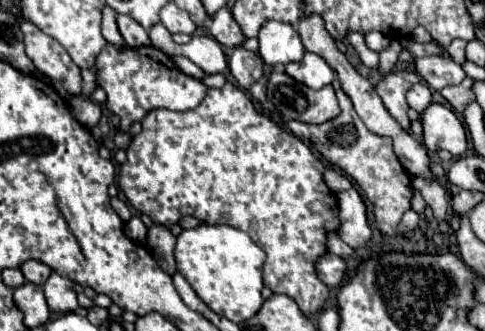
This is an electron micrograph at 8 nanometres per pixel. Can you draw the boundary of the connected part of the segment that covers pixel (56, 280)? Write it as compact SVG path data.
M52 273L48 281L44 283L44 295L48 301L48 307L56 313L72 313L78 307L76 293L72 289L72 281L68 277L62 277L58 273Z

